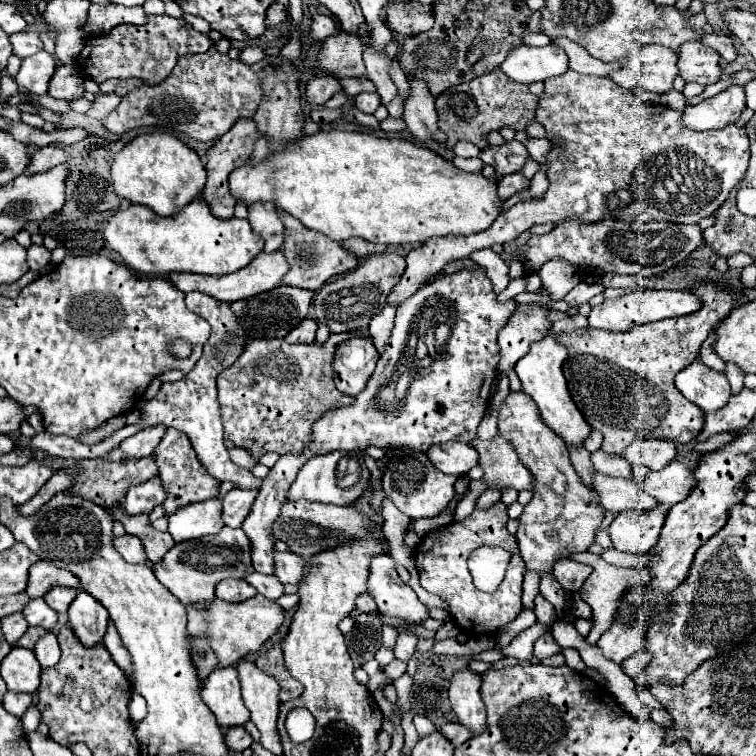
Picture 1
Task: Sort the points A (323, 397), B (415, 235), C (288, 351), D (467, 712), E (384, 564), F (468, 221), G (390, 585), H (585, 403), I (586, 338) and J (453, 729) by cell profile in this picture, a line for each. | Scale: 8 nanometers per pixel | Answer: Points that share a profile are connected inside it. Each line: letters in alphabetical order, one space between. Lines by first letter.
A C
B F
D
E G
H I
J

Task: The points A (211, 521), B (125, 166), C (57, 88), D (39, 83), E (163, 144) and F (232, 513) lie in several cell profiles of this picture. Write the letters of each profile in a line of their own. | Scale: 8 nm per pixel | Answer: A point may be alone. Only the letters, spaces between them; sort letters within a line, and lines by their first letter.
A
B E
C
D
F

